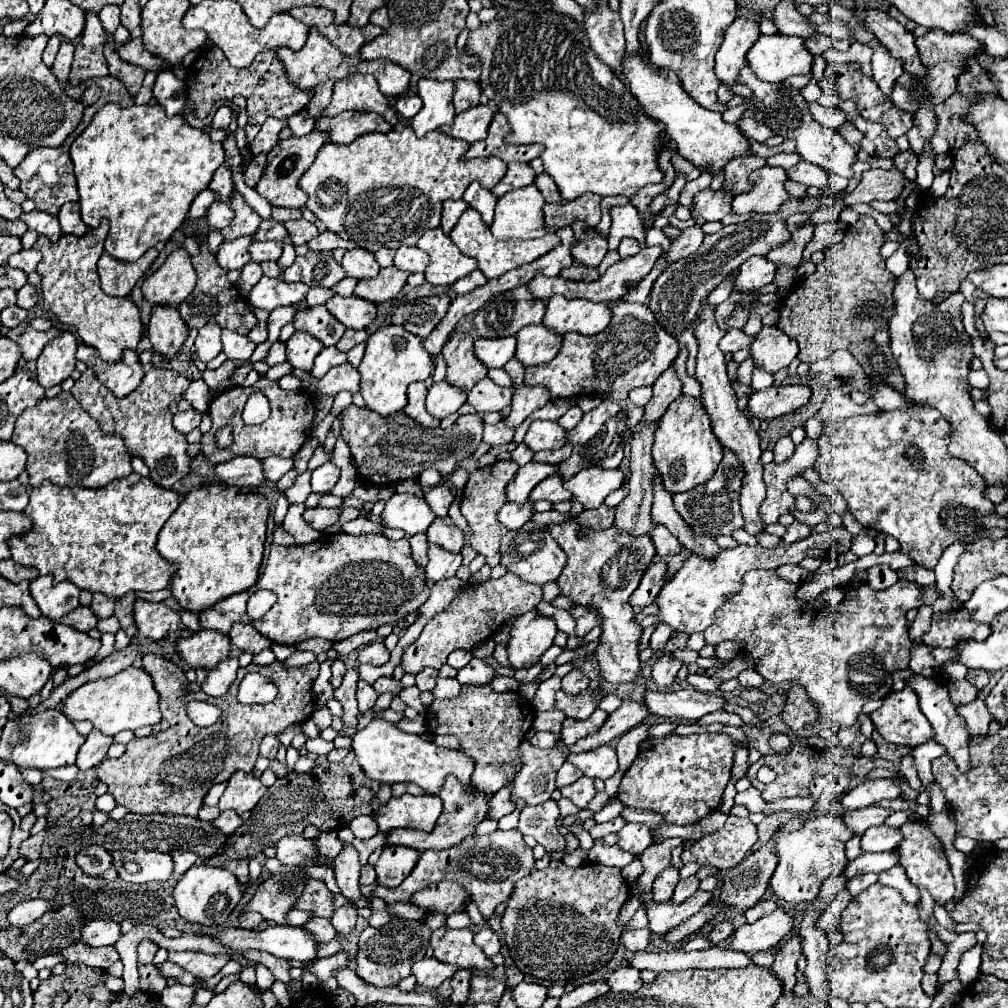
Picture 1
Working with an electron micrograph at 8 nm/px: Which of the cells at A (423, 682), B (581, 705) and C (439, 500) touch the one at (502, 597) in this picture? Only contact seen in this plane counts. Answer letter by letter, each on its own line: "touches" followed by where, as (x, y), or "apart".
A: touches (427, 666)
B: apart
C: apart

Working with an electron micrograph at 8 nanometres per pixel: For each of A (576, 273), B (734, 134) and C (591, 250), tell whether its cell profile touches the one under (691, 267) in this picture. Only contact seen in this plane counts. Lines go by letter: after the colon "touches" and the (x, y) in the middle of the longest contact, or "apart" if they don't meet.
A: apart
B: apart
C: apart

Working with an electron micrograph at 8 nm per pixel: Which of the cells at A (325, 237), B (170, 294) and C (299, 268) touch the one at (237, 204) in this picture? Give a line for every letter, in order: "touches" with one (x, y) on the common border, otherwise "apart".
A: apart
B: apart
C: apart

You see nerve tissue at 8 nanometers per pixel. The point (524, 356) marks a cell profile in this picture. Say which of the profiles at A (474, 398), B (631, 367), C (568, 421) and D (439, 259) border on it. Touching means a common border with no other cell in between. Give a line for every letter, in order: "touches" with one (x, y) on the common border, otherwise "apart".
A: apart
B: touches (551, 359)
C: apart
D: apart

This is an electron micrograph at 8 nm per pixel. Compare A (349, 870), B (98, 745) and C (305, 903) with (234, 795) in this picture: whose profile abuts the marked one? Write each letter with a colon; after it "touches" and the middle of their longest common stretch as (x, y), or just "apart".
A: apart
B: apart
C: apart

